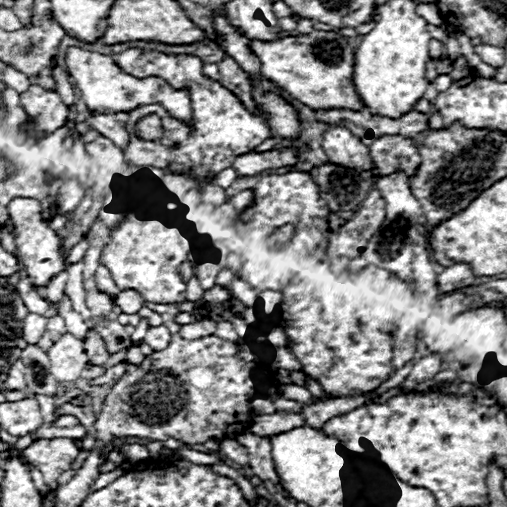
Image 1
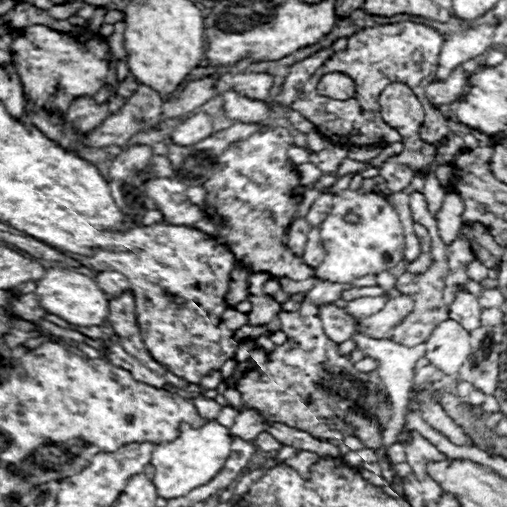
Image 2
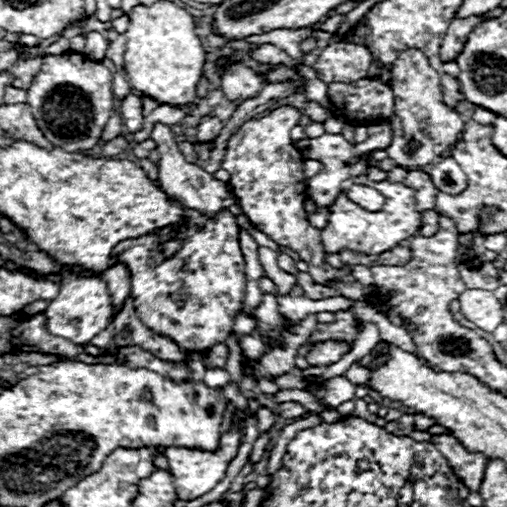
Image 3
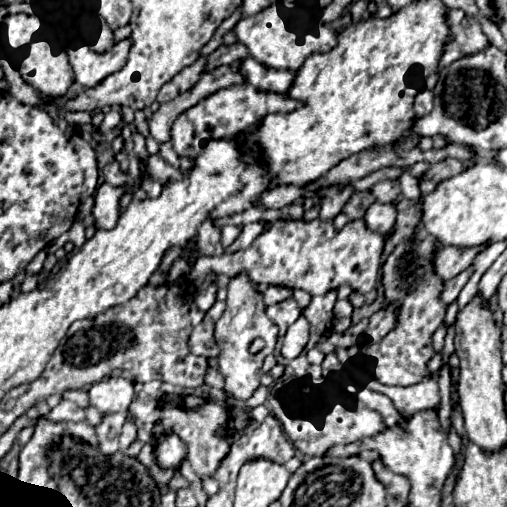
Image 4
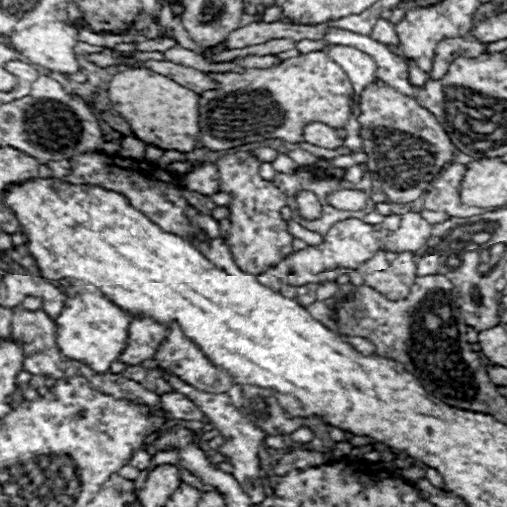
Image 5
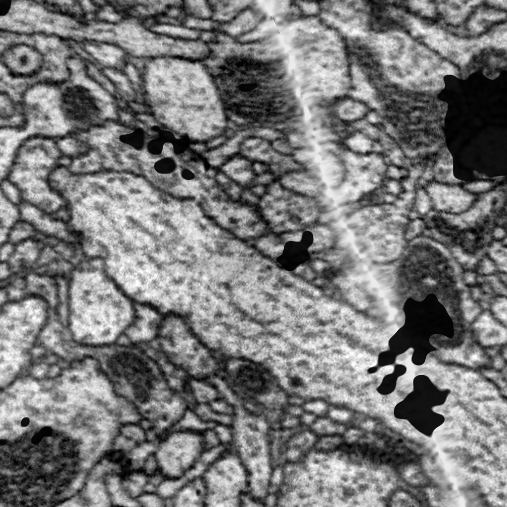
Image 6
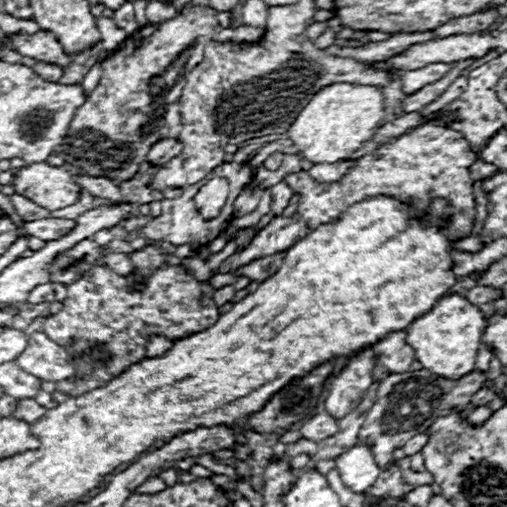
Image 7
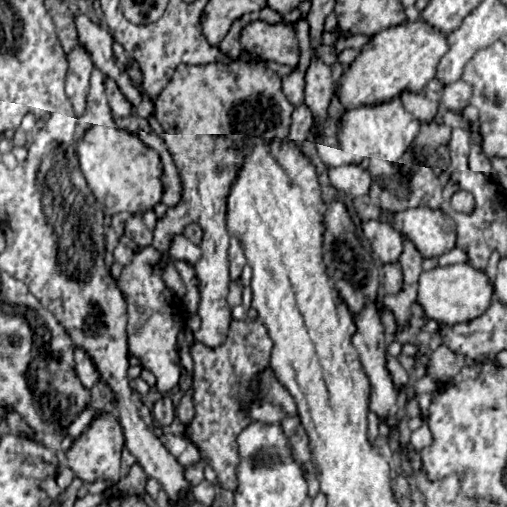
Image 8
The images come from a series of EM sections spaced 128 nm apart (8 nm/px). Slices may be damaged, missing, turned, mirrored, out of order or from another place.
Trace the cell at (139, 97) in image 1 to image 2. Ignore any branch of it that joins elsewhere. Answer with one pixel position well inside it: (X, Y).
(457, 49)

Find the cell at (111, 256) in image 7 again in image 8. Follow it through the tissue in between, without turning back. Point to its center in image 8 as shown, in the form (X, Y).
(186, 408)

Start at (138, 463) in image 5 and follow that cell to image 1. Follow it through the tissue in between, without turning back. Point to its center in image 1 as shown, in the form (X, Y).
(314, 470)

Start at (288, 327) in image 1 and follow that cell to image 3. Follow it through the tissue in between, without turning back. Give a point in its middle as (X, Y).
(194, 289)

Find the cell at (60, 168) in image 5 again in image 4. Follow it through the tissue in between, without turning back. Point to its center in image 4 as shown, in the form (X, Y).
(422, 105)

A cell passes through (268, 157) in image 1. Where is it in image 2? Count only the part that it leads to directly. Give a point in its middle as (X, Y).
(239, 110)

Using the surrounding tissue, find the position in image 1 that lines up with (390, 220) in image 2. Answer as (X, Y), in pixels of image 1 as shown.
(131, 240)

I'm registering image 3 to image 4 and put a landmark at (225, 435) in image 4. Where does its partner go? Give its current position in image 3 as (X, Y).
(478, 194)

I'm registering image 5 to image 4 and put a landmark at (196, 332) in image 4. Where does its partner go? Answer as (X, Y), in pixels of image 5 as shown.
(396, 294)

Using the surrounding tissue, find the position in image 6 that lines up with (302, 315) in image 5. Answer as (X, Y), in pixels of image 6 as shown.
(304, 290)

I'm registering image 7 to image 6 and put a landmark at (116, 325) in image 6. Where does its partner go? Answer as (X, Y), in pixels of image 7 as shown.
(429, 350)

